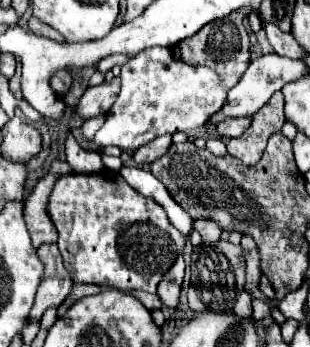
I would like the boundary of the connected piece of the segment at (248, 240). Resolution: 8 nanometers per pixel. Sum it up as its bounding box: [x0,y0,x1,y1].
[240,235,275,307]

